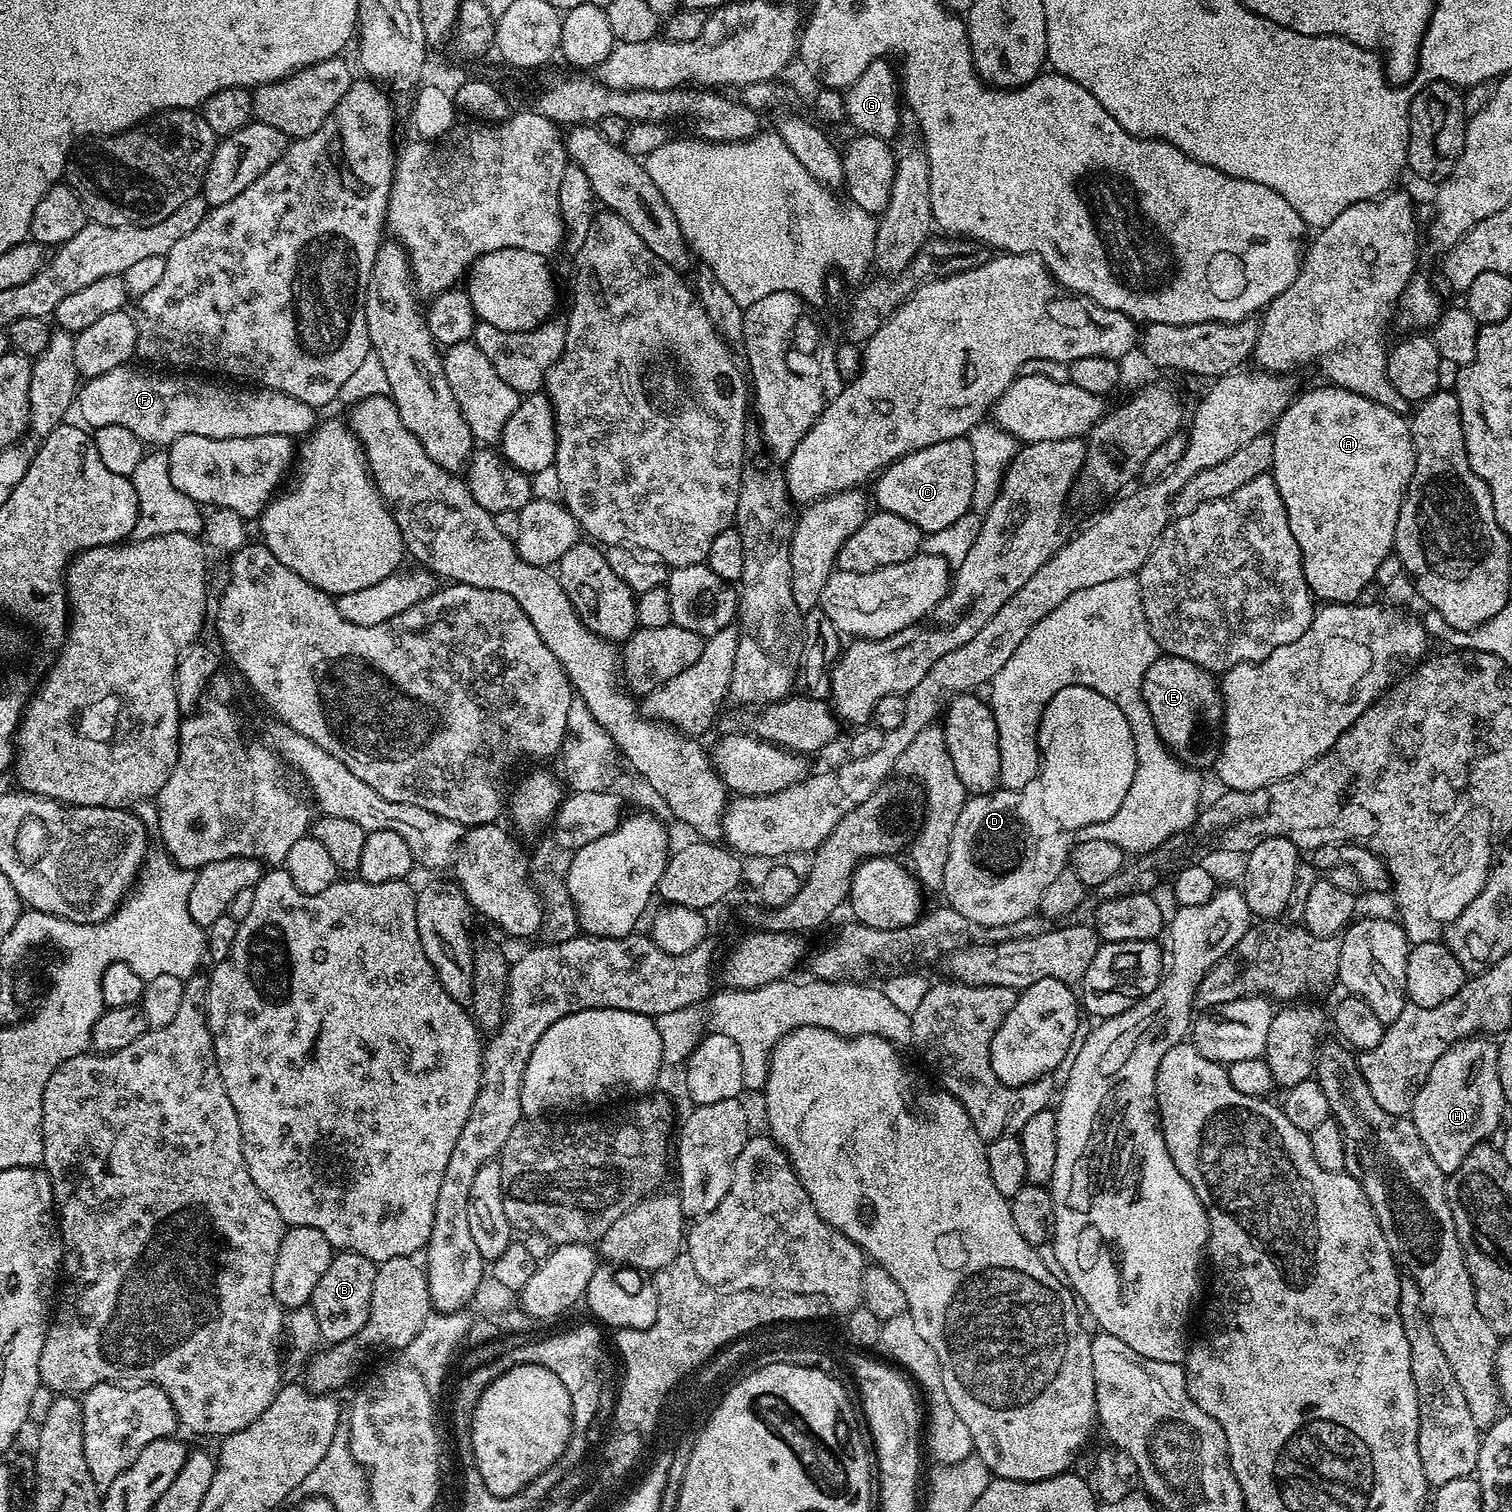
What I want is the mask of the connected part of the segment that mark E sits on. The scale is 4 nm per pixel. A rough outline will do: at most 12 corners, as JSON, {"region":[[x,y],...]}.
{"region":[[1163,653],[1142,694],[1183,764],[1216,763],[1224,701],[1213,677]]}

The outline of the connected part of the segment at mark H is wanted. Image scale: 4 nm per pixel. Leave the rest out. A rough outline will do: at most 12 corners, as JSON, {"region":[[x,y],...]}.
{"region":[[1495,1039],[1458,1041],[1410,1119],[1450,1174],[1505,1123]]}

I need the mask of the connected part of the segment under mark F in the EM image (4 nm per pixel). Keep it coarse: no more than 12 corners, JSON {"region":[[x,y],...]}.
{"region":[[123,364],[83,381],[89,429],[300,438],[317,409]]}

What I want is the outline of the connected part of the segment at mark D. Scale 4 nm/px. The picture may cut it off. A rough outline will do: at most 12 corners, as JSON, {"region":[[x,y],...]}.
{"region":[[1063,687],[1040,770],[969,795],[943,895],[984,930],[1033,915],[1069,834],[1118,812],[1133,730]]}

